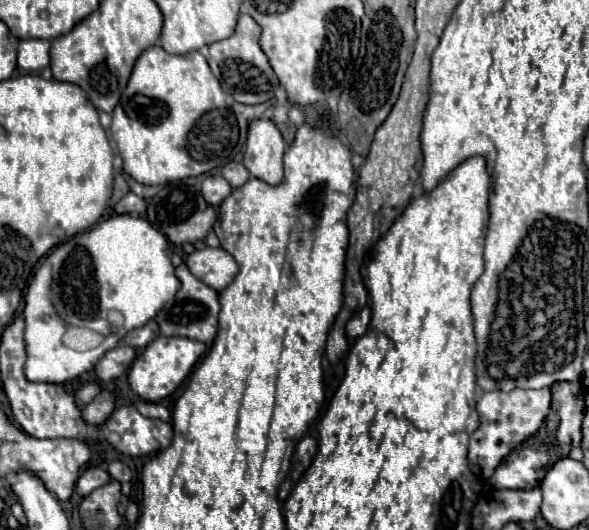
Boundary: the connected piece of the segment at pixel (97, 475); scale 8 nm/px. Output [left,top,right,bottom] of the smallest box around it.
[77,467,109,497]

